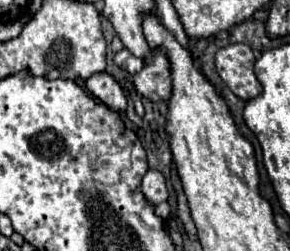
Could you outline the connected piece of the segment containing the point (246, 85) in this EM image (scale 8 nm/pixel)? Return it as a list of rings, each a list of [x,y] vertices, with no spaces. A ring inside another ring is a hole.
[[[230,44],[216,52],[216,70],[222,82],[242,100],[250,100],[262,92],[254,76],[254,52],[248,44]]]

